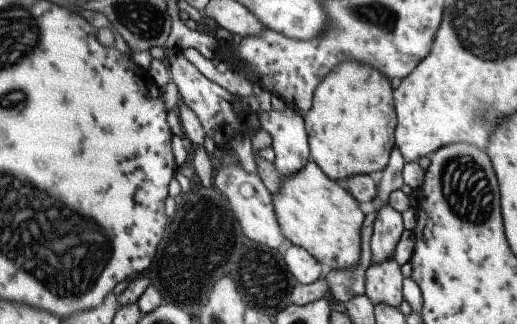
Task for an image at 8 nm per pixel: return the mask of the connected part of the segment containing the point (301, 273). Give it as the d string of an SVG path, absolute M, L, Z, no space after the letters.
M289 245L282 254L288 271L300 285L316 281L324 272L320 263L310 253L306 253L302 247Z

